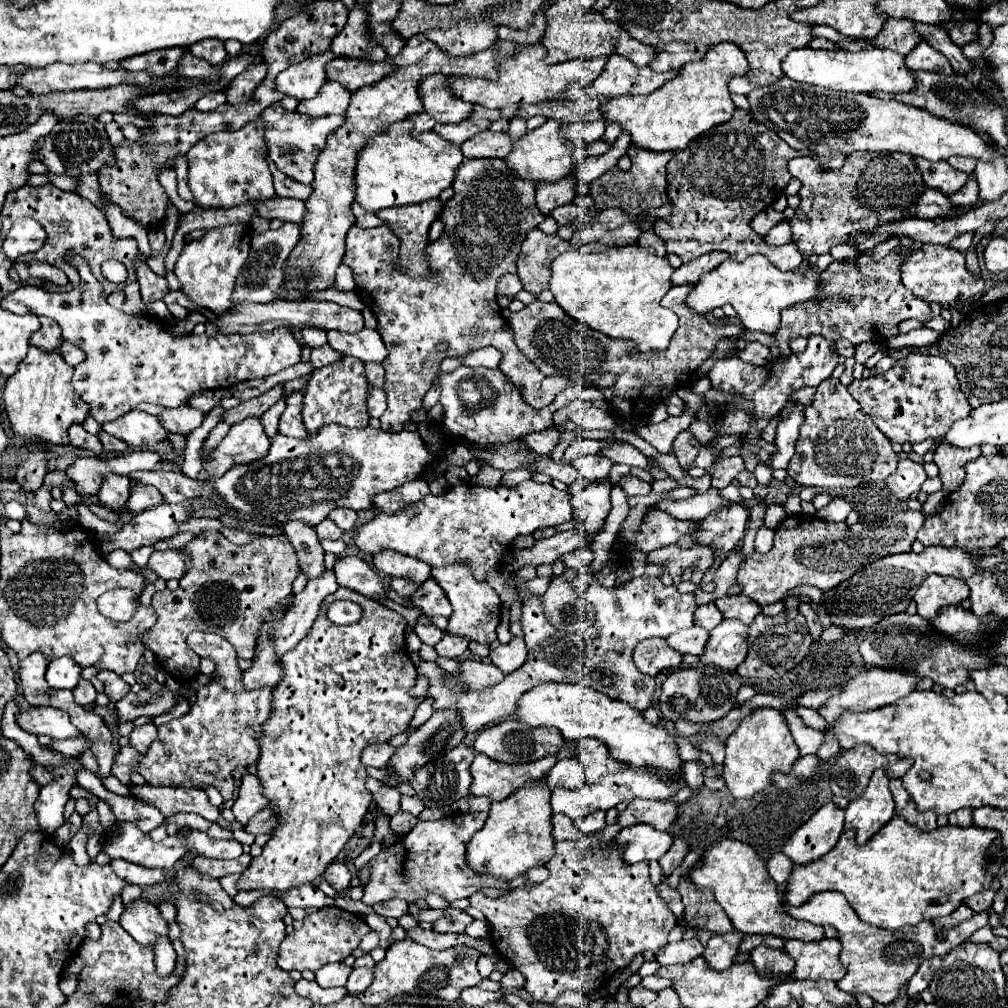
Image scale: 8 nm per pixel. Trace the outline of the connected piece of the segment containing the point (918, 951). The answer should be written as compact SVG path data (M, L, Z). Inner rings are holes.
M820 892L814 894L808 902L802 906L790 906L782 896L784 908L792 918L808 920L820 926L834 926L838 932L838 940L842 942L840 950L840 964L846 970L846 976L836 982L836 986L850 994L868 994L874 1002L890 1004L898 996L898 988L910 980L910 976L918 970L922 960L928 960L930 956L944 956L958 944L962 944L974 930L988 926L990 910L974 914L970 920L958 924L958 928L938 928L932 922L922 922L916 926L906 926L894 932L886 932L882 928L874 928L868 924L862 924L858 920L858 914L852 910L848 900L838 892Z

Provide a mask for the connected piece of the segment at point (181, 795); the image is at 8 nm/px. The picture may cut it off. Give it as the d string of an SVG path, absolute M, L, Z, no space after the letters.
M146 784L132 786L132 794L150 800L166 818L176 812L196 812L210 822L218 822L220 818L220 808L212 806L200 788L154 788Z

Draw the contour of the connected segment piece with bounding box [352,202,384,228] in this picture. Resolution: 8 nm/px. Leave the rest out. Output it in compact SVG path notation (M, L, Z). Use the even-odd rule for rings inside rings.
M358 202L352 204L352 212L354 212L354 216L356 216L356 226L362 226L362 228L376 228L376 226L384 224L384 220L380 220L374 212L364 210Z

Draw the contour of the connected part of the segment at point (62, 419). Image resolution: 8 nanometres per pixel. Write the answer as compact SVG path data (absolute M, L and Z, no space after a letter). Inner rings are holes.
M30 346L28 356L18 364L18 372L12 374L4 388L4 410L12 424L12 430L22 438L40 438L50 444L68 444L68 428L74 422L82 422L88 414L88 404L72 388L74 368L60 356L60 348L46 352Z

